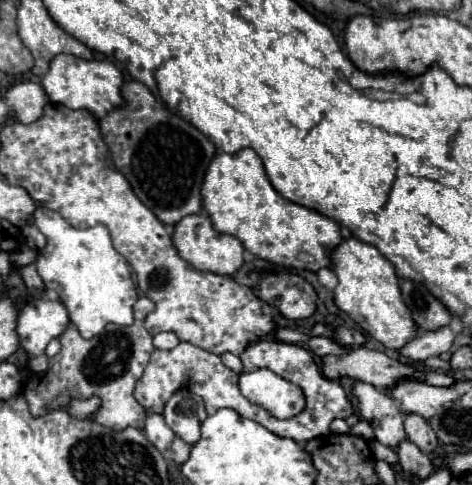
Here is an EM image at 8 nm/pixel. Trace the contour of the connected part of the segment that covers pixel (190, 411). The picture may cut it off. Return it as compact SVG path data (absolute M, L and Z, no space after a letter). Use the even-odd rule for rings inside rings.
M187 389L177 391L165 405L165 423L179 435L187 445L195 445L201 437L199 427L205 421L205 405L201 397L195 397Z

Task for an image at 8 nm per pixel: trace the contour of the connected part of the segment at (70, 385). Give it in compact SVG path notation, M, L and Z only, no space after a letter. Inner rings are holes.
M141 297L135 303L135 323L131 327L121 325L107 325L105 331L93 339L83 339L75 325L69 325L69 329L61 335L61 351L49 359L49 369L39 375L31 377L29 383L23 389L23 397L29 403L31 415L39 417L43 413L49 413L51 409L61 409L63 401L67 397L91 397L99 395L103 399L103 405L93 421L99 421L101 425L107 425L111 429L125 429L135 427L143 429L147 411L135 401L133 389L139 377L143 375L153 347L153 337L147 333L143 321L145 317L155 309L155 303L149 297Z

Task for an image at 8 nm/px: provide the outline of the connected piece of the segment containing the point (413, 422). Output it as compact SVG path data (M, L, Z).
M409 413L405 415L405 433L409 437L409 441L413 441L423 453L431 453L437 445L437 437L435 431L431 429L431 425L427 425L427 421L417 415L417 413Z

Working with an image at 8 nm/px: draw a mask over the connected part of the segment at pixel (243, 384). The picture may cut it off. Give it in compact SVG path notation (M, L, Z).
M257 369L243 373L239 379L241 393L255 405L263 405L271 415L279 419L295 417L303 411L303 391L269 369Z

